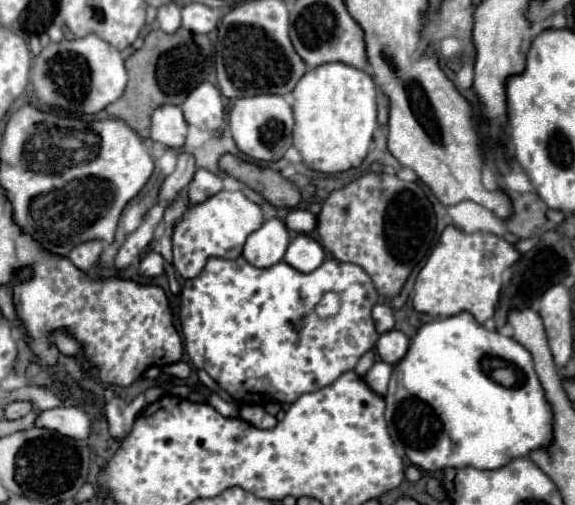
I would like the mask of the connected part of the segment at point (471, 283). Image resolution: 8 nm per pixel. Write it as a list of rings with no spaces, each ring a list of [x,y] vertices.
[[[445,227],[429,261],[419,271],[413,291],[413,307],[431,317],[453,317],[461,311],[471,313],[479,323],[493,317],[503,283],[503,271],[519,259],[519,251],[497,235],[463,233],[457,227]]]

